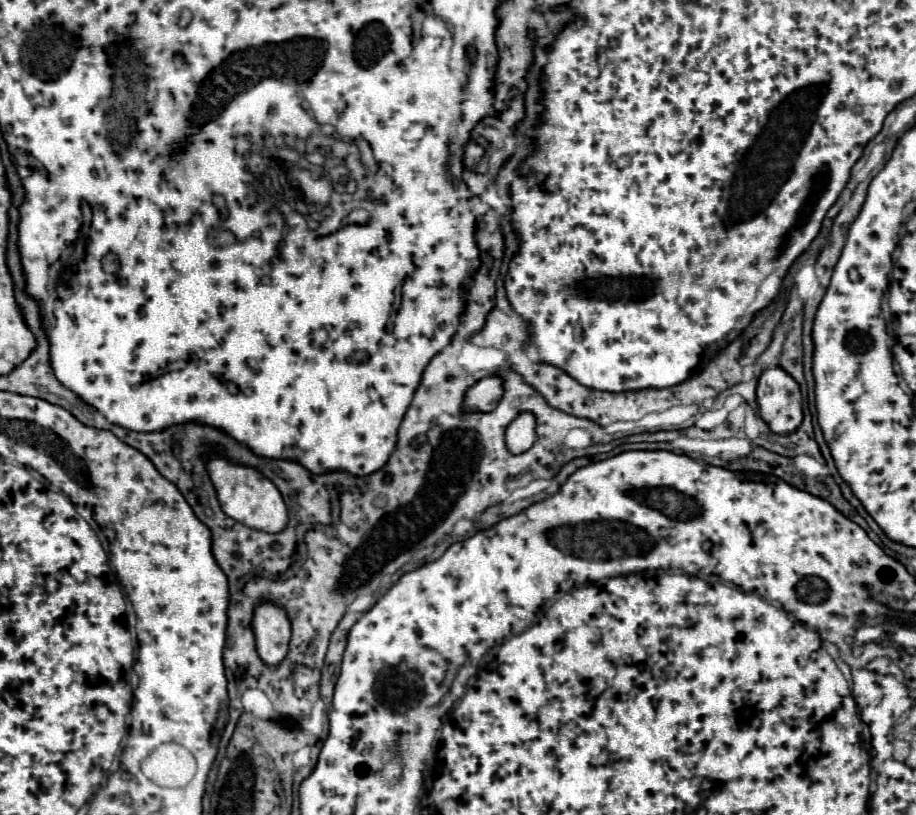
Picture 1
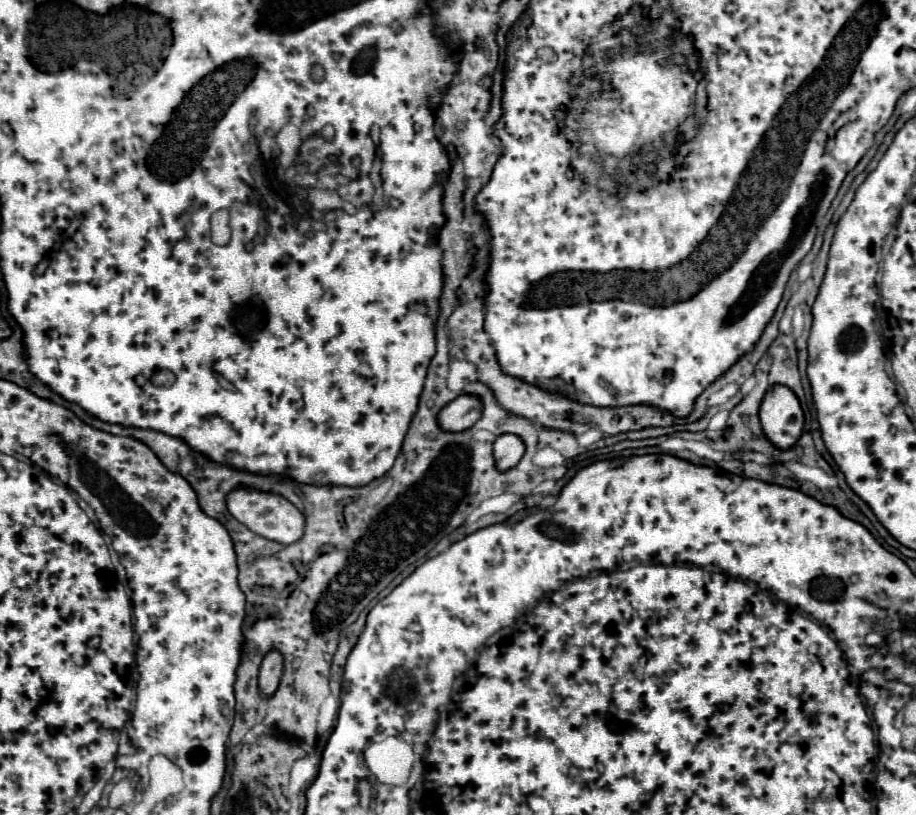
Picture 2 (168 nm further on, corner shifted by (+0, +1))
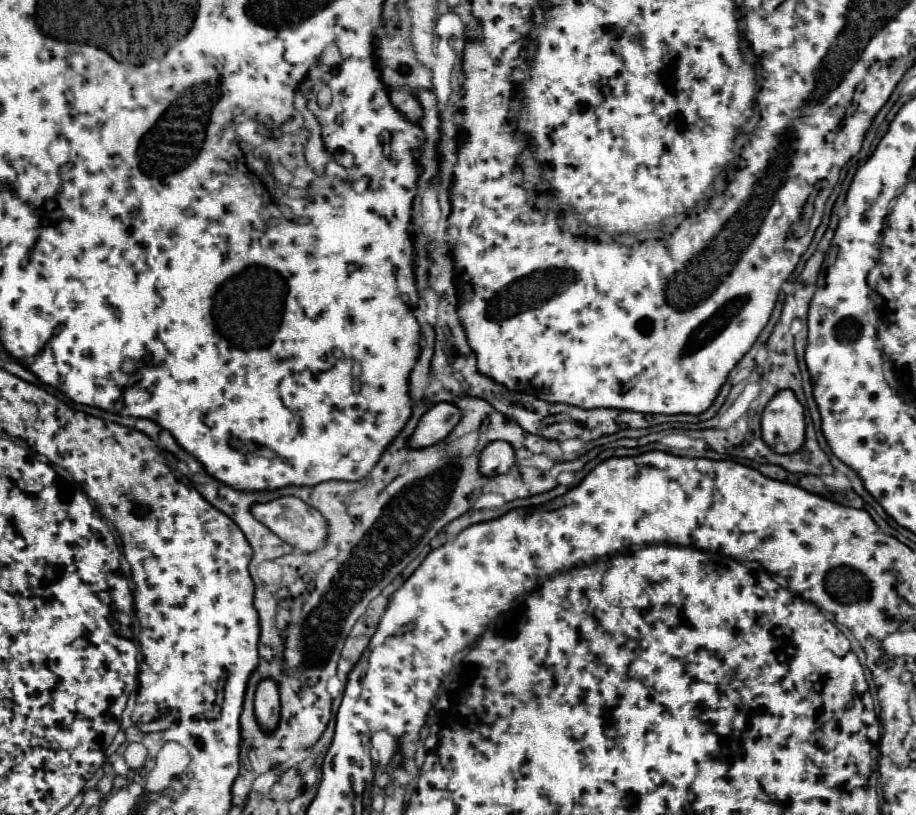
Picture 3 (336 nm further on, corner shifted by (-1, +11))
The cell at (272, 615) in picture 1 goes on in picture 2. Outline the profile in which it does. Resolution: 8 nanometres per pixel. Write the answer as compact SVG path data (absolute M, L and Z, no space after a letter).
M270 650L264 660L262 660L262 666L260 666L260 690L262 694L272 694L276 690L276 686L280 684L280 678L282 678L282 672L284 672L284 658L278 650Z

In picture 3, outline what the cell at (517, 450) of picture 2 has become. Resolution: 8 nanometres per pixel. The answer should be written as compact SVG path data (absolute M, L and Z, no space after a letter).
M505 442L487 444L487 448L483 448L479 454L479 474L487 478L509 472L513 464L515 464L513 448L509 448L509 444Z

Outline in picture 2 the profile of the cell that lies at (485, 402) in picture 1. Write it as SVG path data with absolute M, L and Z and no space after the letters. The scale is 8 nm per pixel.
M460 394L440 410L440 426L444 430L466 430L482 416L482 400L472 394Z

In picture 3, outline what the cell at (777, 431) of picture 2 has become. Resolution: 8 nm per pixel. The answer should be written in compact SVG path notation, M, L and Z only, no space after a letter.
M781 390L771 398L761 416L763 442L777 454L793 454L805 442L803 406L791 390Z

